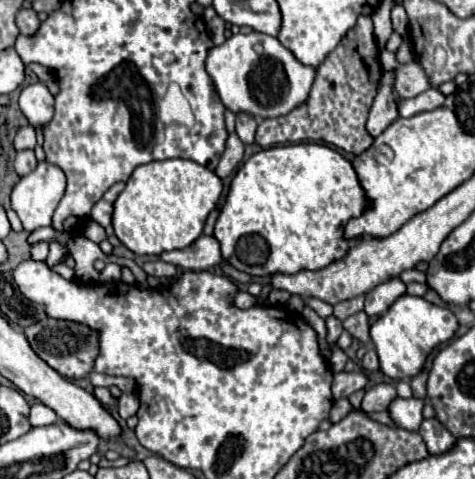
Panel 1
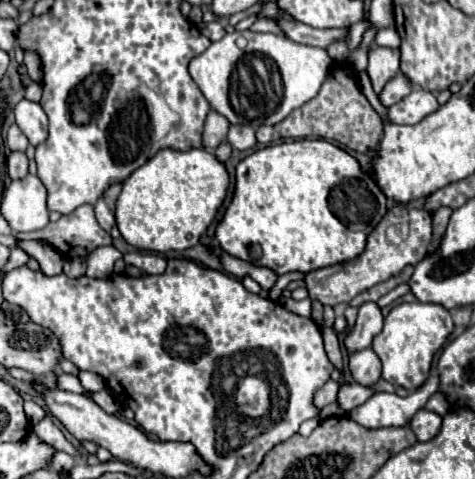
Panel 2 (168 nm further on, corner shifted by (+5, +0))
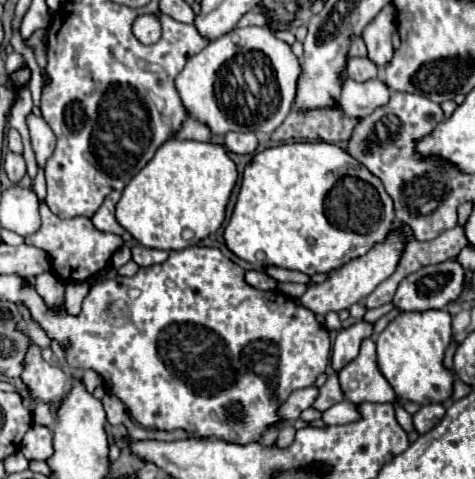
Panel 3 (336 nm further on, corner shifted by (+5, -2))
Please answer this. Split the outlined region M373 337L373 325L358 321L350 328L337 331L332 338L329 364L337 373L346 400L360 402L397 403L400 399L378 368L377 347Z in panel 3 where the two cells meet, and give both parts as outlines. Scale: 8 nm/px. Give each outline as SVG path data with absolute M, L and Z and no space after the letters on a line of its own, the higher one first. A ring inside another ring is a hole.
M358 321L350 328L337 331L332 338L329 364L336 372L357 358L364 338L373 337L373 325Z
M364 338L357 358L337 373L346 400L360 402L397 403L400 399L378 368L377 347L372 338Z

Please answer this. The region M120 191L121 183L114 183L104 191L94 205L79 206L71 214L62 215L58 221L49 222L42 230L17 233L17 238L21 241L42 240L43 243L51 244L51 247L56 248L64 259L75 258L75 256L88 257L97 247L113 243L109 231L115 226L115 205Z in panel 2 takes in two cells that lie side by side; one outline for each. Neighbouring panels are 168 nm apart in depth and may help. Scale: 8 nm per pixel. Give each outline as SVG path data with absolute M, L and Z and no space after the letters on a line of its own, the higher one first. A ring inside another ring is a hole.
M121 183L112 184L93 205L98 224L104 230L110 231L115 226L115 205L120 191Z
M89 204L79 206L71 214L62 215L58 221L49 222L42 230L17 233L17 238L21 241L42 240L51 244L64 259L88 257L97 247L113 243L109 231L98 224L93 205Z

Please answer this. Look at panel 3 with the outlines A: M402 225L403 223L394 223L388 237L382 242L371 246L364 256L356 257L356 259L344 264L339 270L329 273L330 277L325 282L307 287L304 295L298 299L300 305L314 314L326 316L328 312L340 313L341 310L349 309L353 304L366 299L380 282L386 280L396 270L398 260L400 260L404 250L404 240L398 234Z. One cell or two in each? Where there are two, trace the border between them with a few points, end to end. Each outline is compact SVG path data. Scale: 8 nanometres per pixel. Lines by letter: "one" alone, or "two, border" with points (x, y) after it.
A: one

